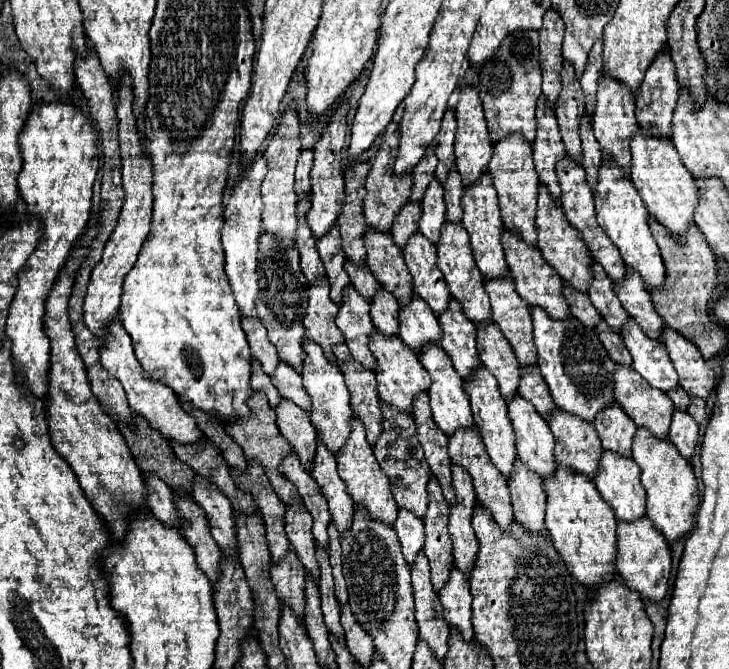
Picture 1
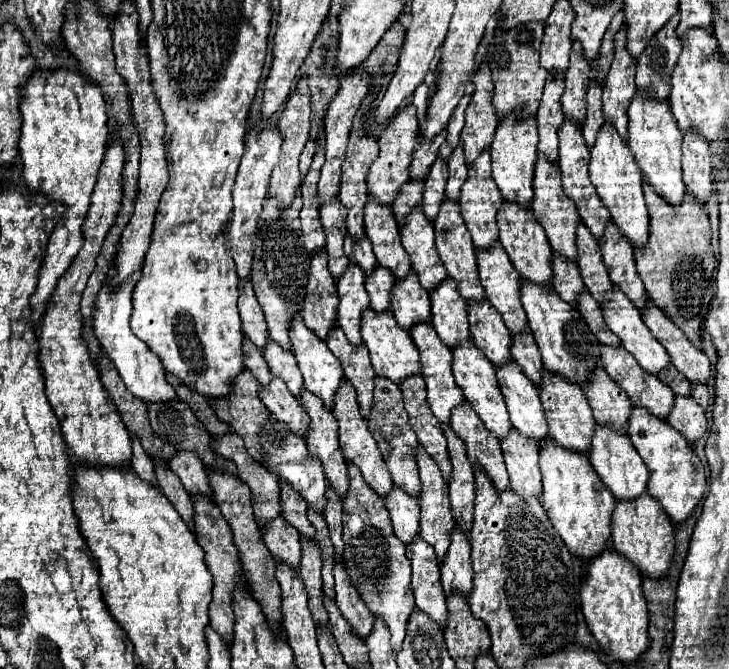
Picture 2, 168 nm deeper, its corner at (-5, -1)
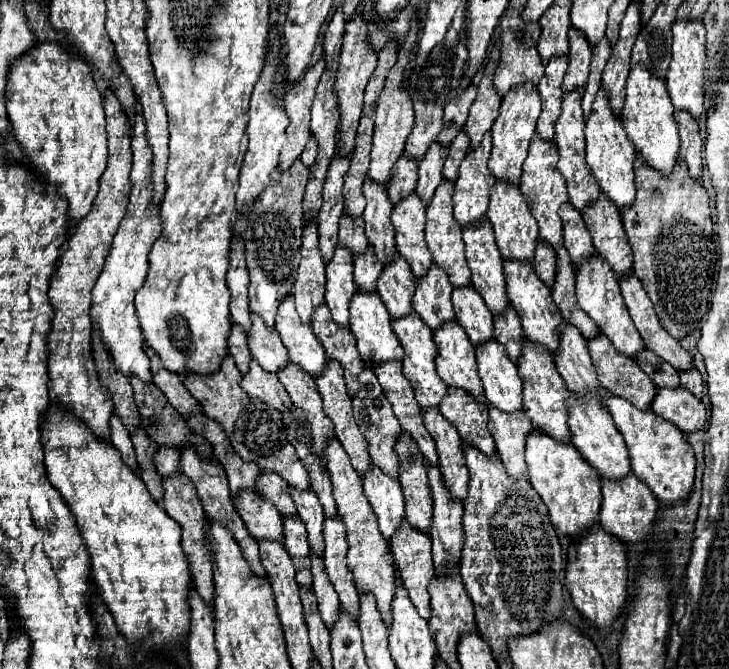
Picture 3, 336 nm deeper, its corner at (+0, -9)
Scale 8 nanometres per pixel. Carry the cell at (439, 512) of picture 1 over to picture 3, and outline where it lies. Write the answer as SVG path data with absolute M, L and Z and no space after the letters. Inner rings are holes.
M402 433L396 443L396 453L400 457L400 485L406 497L406 521L422 533L430 533L432 527L432 489L428 483L428 469L424 467L424 457L408 437Z

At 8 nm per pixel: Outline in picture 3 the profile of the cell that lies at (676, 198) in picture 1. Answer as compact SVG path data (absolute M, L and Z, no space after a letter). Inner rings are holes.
M636 65L636 69L630 69L630 77L626 83L626 103L620 119L636 153L642 155L652 169L668 177L676 163L680 139L678 139L678 125L674 121L674 109L672 103L668 101L664 81L652 77L646 69L640 69L640 65Z

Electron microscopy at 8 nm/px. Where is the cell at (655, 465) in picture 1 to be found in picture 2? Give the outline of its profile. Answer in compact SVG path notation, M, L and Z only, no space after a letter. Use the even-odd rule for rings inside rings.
M643 407L631 409L627 435L631 437L635 449L639 451L641 459L649 467L651 477L647 483L647 491L663 505L663 509L669 513L673 523L685 521L695 509L695 505L703 499L707 487L703 465L695 455L695 451L691 449L691 443L679 431L675 431L665 419L653 417Z

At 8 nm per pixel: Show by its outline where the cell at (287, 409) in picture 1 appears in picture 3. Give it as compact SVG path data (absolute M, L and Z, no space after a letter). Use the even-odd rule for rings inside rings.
M256 361L250 363L248 375L242 379L242 389L248 393L248 397L256 397L262 403L266 403L278 411L292 407L292 401L290 401L288 393L284 391L284 387L280 385L278 377L260 369L260 365Z

